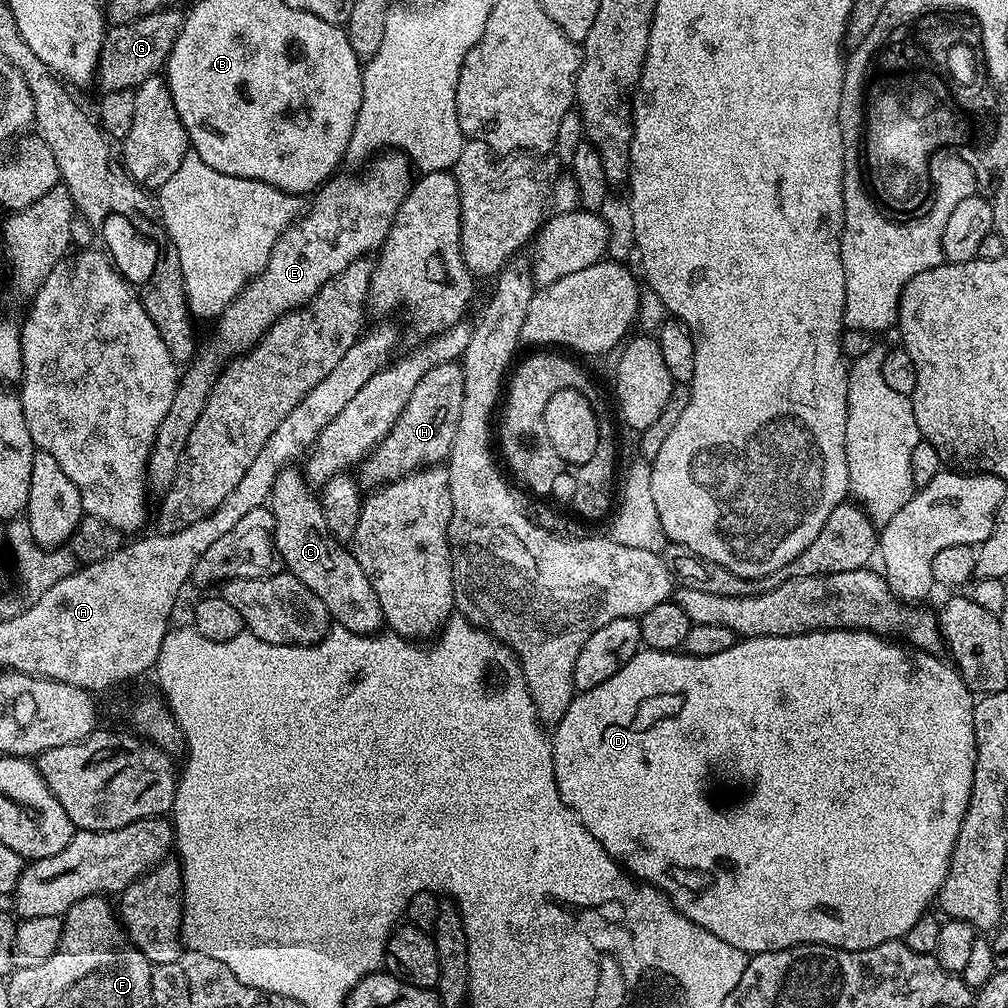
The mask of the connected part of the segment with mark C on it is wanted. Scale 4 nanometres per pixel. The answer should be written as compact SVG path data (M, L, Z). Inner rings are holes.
M285 466L278 478L274 478L270 507L276 523L279 559L298 582L322 598L326 610L339 627L363 636L379 633L385 622L382 606L378 606L378 594L374 594L374 586L370 586L370 578L366 578L366 570L362 570L355 555L330 534L319 499L308 491L310 485L305 473L301 469L299 472L296 466Z

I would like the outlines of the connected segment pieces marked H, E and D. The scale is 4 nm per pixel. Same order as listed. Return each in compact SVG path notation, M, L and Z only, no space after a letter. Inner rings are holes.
M459 363L434 366L434 370L428 370L422 382L418 382L418 386L414 388L414 394L410 394L390 434L386 434L386 438L372 451L372 455L359 465L359 483L365 489L372 490L409 476L421 468L431 468L447 461L448 455L452 453L454 438L458 434L465 391L466 383L463 382L463 370Z
M388 150L377 155L368 166L364 176L337 175L329 179L315 193L316 201L309 208L307 205L306 211L296 223L291 228L287 228L278 238L270 254L268 265L236 295L234 302L230 302L230 306L226 306L226 310L222 310L222 314L216 317L214 321L216 333L212 336L212 348L216 351L216 356L197 355L183 369L182 375L176 381L174 402L170 402L170 410L166 410L166 418L162 418L162 426L156 428L152 452L148 456L148 486L153 493L167 492L168 487L174 482L180 459L186 450L186 442L190 442L190 430L194 430L194 422L202 418L202 410L206 406L210 390L216 385L216 380L226 365L235 360L237 356L250 351L279 316L285 316L287 312L295 312L297 308L309 304L314 294L318 294L318 290L326 286L326 282L342 274L342 270L349 268L354 261L367 257L384 247L384 240L392 229L392 219L398 214L402 202L408 196L408 191L412 189L414 168L408 157L399 150Z
M807 632L801 636L750 636L737 639L730 650L722 650L722 654L710 654L709 656L690 656L683 651L659 652L644 648L636 652L614 678L606 678L602 686L594 686L585 692L576 692L573 695L566 714L554 726L550 739L552 742L552 761L554 762L554 774L556 785L560 791L560 797L570 811L580 819L582 826L603 848L615 858L616 863L623 866L637 881L650 884L653 888L660 889L667 896L668 901L681 912L690 922L705 928L722 942L728 942L738 950L755 954L757 952L773 952L783 948L793 948L799 944L825 944L831 948L841 948L847 952L858 950L870 950L882 942L890 942L904 937L906 930L918 922L929 911L928 903L935 901L940 894L940 887L948 877L950 858L954 850L954 842L958 838L958 830L962 826L962 818L968 809L970 802L970 790L974 782L974 766L976 765L976 743L974 742L974 696L966 687L960 673L953 670L947 663L936 660L935 655L909 650L907 647L895 648L895 643L881 638L875 632ZM708 772L724 772L724 776L732 776L732 780L748 780L752 784L752 800L744 800L740 808L732 808L732 812L716 812L716 808L708 808L708 800L704 800L704 784L708 784Z

